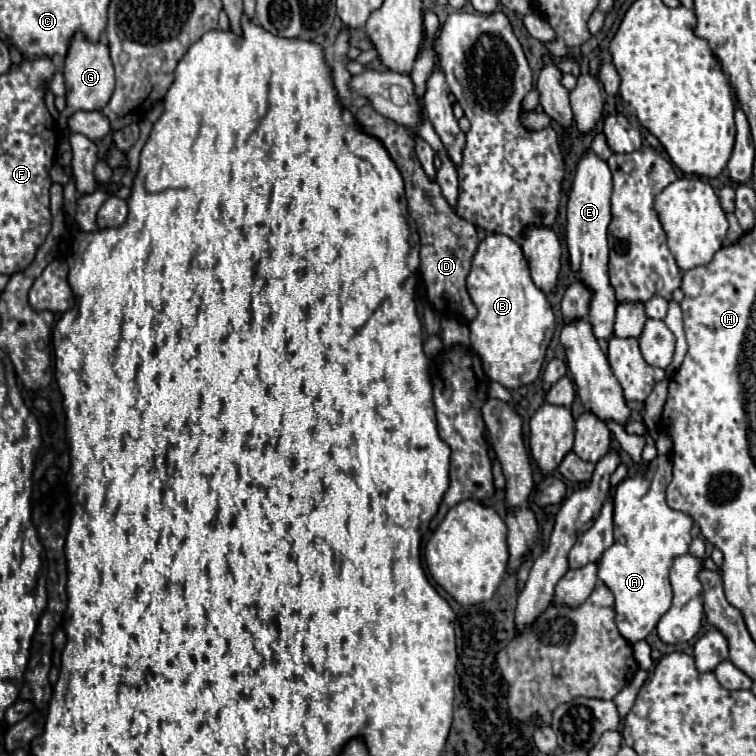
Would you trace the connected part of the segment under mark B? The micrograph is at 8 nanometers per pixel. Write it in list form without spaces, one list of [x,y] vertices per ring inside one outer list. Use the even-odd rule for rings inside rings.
[[[504,234],[486,236],[472,258],[468,294],[478,310],[470,322],[470,346],[478,352],[486,376],[508,390],[534,382],[554,336],[556,316],[544,292],[532,282],[520,244]]]

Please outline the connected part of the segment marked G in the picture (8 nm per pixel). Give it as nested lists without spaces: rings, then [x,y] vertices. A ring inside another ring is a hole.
[[[76,34],[66,62],[64,62],[64,76],[66,76],[66,110],[60,114],[60,120],[68,120],[74,110],[102,110],[114,90],[114,68],[108,56],[108,46],[102,42],[88,42],[84,36]]]

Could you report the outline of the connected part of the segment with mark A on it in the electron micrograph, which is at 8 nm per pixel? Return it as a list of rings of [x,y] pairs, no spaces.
[[[658,456],[646,474],[624,480],[614,494],[614,544],[598,562],[598,578],[616,598],[616,626],[630,642],[644,640],[672,604],[668,572],[674,556],[688,552],[692,542],[692,518],[666,504],[666,486],[672,478],[670,456]]]

